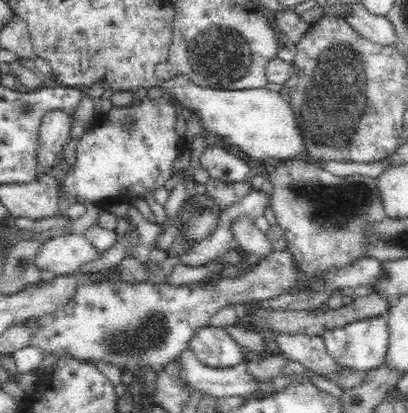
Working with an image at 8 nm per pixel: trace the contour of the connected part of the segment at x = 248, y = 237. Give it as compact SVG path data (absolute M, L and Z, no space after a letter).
M248 216L236 218L230 224L230 234L232 234L236 247L262 257L262 259L266 258L268 254L272 254L273 249L266 234L262 233Z

